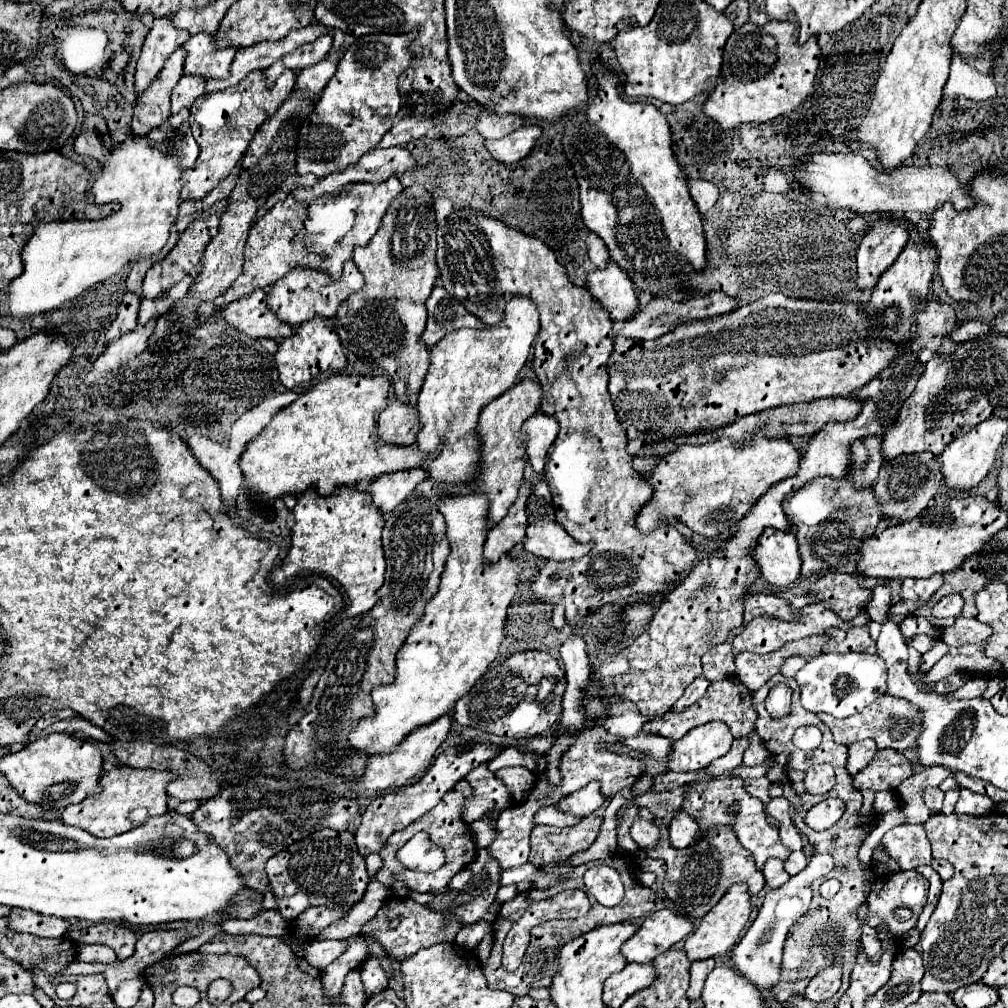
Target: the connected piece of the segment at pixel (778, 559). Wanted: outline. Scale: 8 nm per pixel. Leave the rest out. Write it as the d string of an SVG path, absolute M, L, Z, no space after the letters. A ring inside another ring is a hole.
M772 528L764 530L758 538L756 550L752 550L752 556L756 558L766 582L772 586L790 586L800 576L802 560L798 554L796 536L792 532L784 534Z

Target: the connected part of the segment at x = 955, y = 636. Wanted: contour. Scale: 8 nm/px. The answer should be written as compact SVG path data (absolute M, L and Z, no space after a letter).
M958 616L956 624L950 628L942 628L942 638L946 644L968 644L968 642L982 642L992 634L992 628L978 618L964 618Z

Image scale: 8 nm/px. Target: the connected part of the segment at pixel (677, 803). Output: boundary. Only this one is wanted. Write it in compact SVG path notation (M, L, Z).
M684 788L664 790L664 792L646 790L638 798L634 798L634 806L636 808L644 808L646 806L656 818L664 818L666 814L670 814L676 808L682 806L682 798L684 798Z

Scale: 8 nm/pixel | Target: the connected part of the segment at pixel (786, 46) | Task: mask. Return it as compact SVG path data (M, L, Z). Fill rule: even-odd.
M796 18L784 22L770 20L764 26L746 22L732 32L724 46L724 82L714 88L704 104L704 112L714 118L722 130L734 130L742 124L762 124L792 112L812 90L818 64L818 38L808 38L806 44L798 44Z

